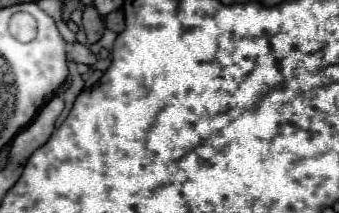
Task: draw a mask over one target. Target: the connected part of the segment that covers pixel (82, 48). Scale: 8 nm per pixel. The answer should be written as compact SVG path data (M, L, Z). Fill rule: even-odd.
M75 43L75 45L71 47L69 55L71 55L71 59L73 59L75 63L85 63L85 65L89 65L89 67L93 67L95 61L97 61L97 57L89 51L89 47L87 47L87 45L81 45L81 43Z

